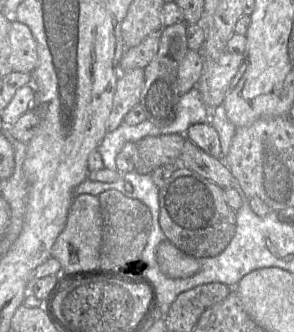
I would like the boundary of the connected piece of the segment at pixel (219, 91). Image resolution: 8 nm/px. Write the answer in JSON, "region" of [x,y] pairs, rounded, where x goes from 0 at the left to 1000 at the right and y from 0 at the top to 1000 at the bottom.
{"region":[[[762,157],[741,181],[694,178],[687,223],[667,253],[694,313],[735,328],[762,304],[789,238],[830,187],[827,163]]]}

